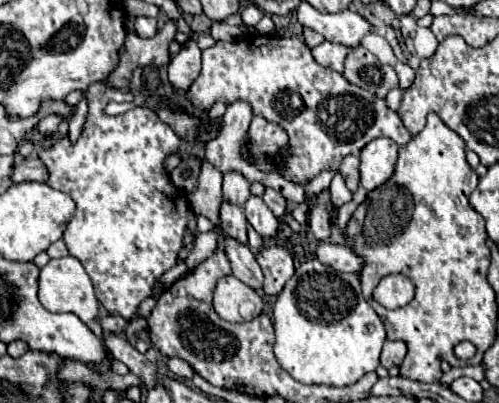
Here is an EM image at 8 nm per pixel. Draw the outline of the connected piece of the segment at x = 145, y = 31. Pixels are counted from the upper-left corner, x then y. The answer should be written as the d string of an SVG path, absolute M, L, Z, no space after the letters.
M140 16L136 18L136 35L138 37L154 37L156 35L156 19Z

